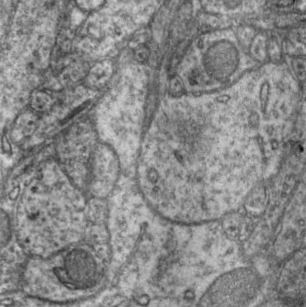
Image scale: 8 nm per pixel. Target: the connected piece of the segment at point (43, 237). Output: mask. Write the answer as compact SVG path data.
M57 158L42 162L25 188L16 212L16 233L29 256L49 258L67 247L84 241L89 225L87 193L77 188Z

